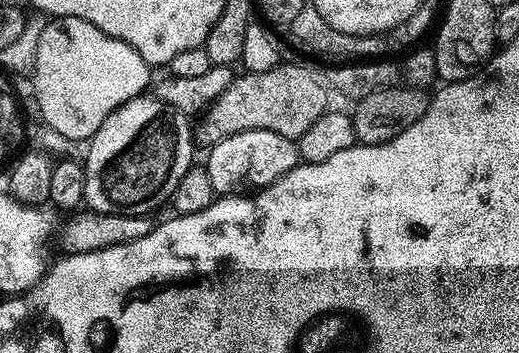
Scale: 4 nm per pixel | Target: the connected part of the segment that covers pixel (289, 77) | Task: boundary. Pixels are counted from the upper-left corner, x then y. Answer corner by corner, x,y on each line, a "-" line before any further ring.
280,62
279,66
269,69
269,73
239,73
202,112
193,138
196,144
210,145
242,131
268,131
298,141
305,129
309,129
309,125
328,110
327,99
329,92
319,84
316,72
306,71
295,63

